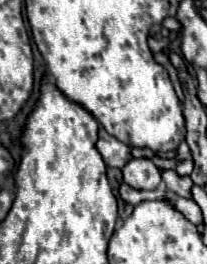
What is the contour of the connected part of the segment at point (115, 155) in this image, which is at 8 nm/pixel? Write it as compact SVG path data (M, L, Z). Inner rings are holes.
M99 128L99 138L97 138L97 150L103 156L107 166L123 168L131 160L131 148L107 134L103 128Z

